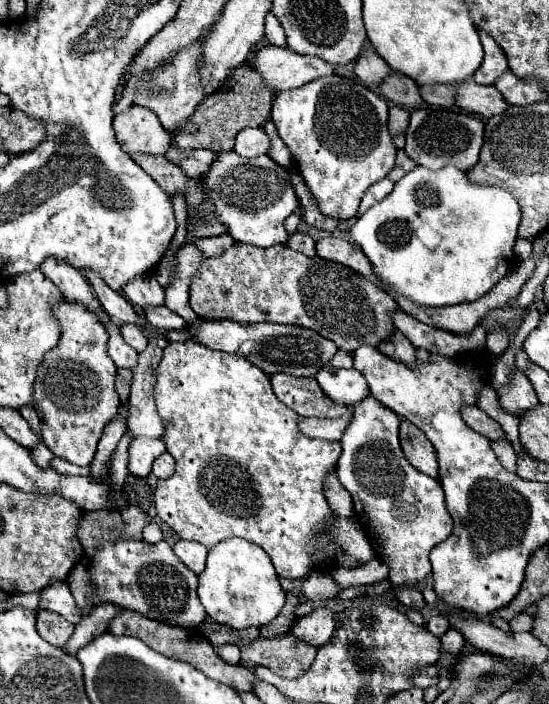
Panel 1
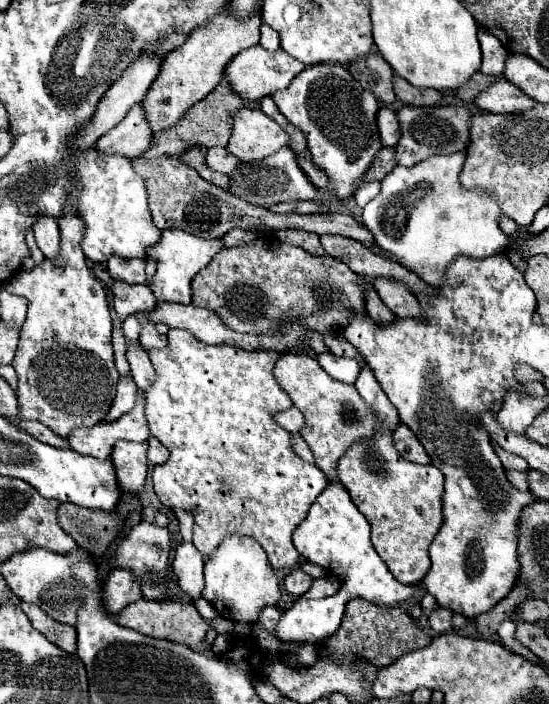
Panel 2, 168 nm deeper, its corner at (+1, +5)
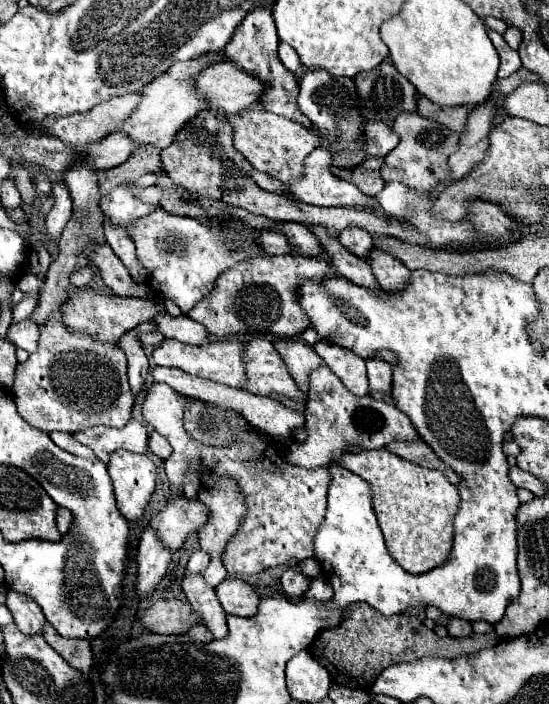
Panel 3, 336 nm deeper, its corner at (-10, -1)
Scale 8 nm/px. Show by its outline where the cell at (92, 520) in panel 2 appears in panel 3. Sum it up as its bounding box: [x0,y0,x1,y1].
[56,508,74,534]

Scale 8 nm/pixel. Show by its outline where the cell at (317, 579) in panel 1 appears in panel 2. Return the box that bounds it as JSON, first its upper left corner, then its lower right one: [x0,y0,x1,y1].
[283,568,313,596]

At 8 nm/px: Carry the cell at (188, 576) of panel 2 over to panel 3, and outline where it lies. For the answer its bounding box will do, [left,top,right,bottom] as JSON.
[182,574,228,638]

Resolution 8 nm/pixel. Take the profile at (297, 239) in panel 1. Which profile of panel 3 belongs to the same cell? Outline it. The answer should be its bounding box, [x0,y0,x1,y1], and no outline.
[280,222,324,256]

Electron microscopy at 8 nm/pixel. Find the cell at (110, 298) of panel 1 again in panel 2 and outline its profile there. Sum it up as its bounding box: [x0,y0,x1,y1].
[135,312,167,350]

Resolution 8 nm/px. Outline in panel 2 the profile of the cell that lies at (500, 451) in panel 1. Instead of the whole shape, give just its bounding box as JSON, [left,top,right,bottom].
[497,448,527,470]

